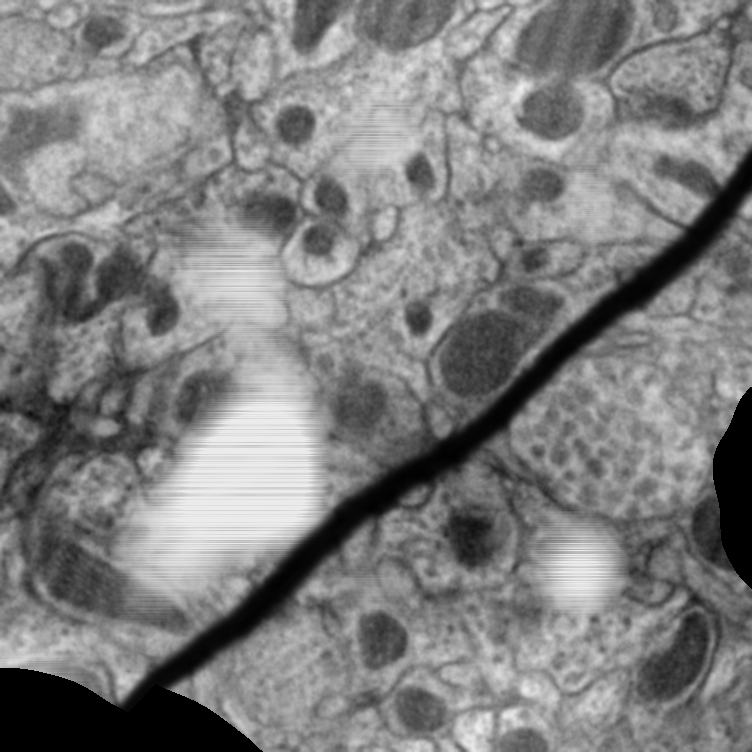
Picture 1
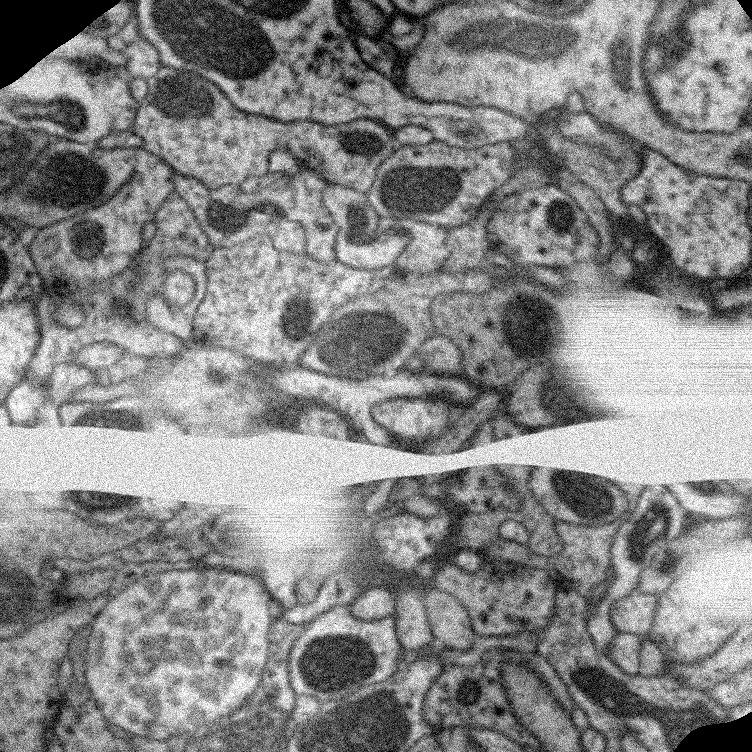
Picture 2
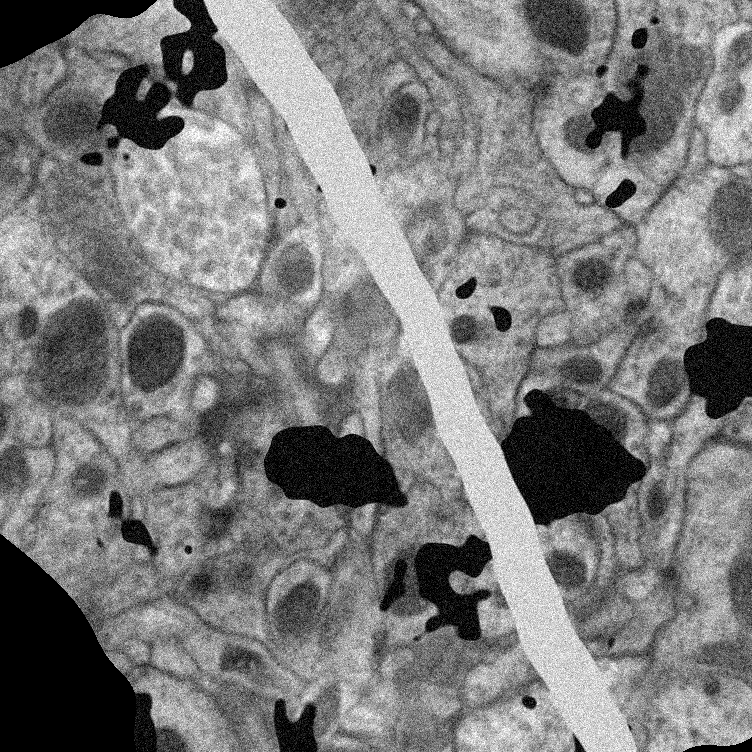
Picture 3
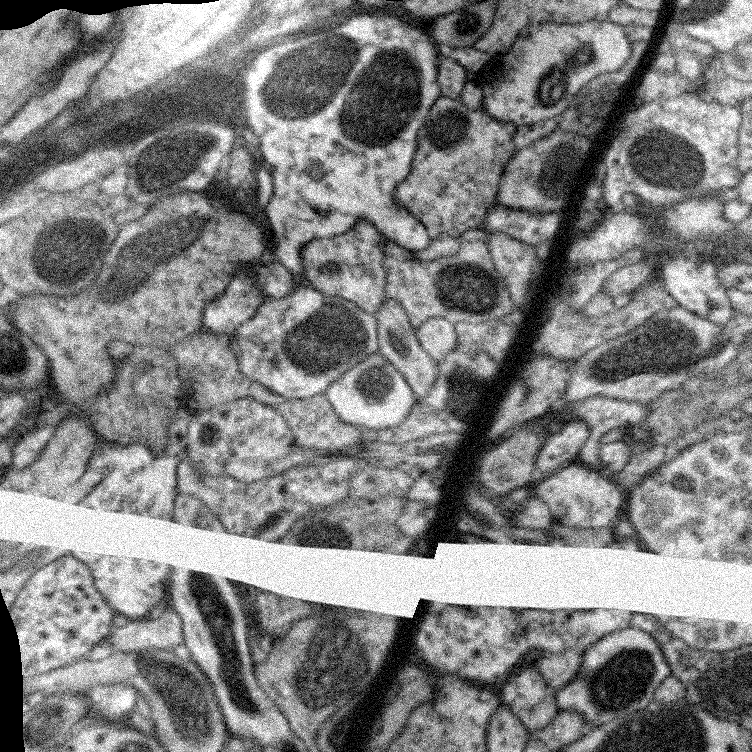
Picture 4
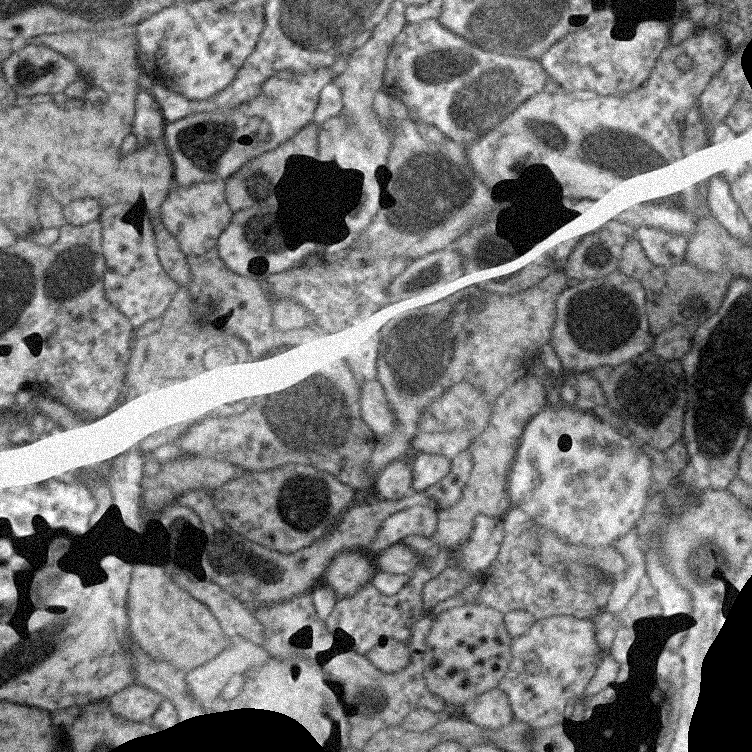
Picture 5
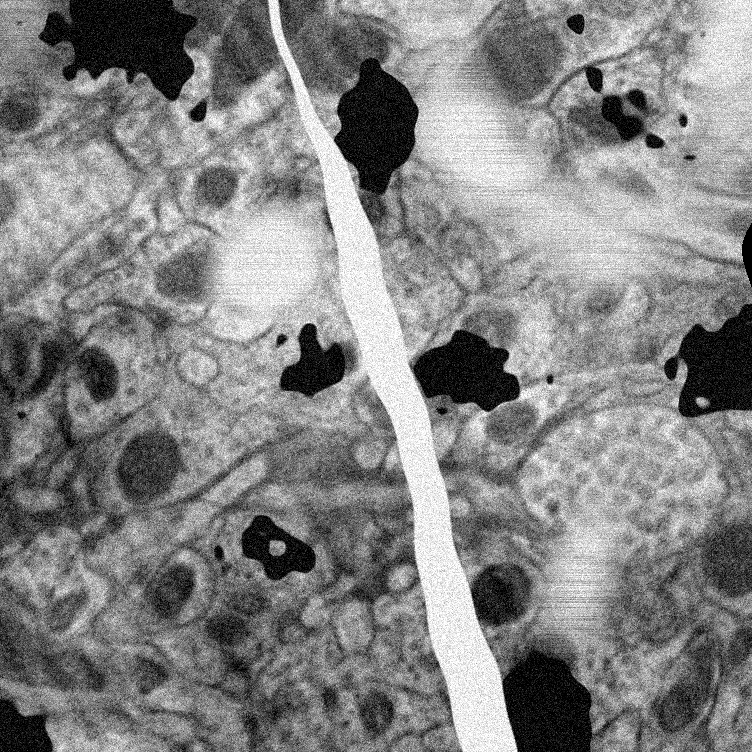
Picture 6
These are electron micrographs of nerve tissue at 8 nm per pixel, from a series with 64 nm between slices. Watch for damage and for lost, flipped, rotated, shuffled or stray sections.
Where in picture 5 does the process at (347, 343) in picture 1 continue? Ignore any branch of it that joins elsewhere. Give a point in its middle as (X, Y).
(375, 411)

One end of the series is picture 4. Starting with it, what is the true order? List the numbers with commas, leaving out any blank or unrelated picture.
4, 2, 3, 6, 1, 5

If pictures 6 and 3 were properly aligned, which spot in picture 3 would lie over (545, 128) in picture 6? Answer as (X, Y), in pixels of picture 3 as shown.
(579, 82)

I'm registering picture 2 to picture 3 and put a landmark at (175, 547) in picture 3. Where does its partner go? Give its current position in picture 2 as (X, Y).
(528, 605)

